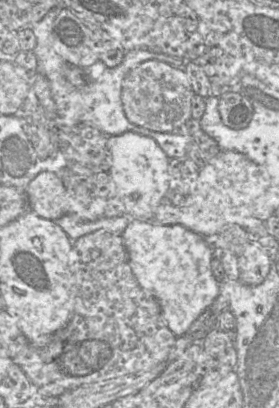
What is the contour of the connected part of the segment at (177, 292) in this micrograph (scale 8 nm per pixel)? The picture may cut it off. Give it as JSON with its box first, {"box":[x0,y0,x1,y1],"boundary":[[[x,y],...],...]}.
{"box":[54,214,220,337],"boundary":[[[65,214],[54,221],[72,239],[99,229],[121,235],[137,282],[158,300],[163,318],[176,337],[185,335],[220,295],[220,283],[211,266],[212,247],[206,238],[182,225],[163,225],[153,220],[131,219],[127,215],[86,221],[75,214]]]}

